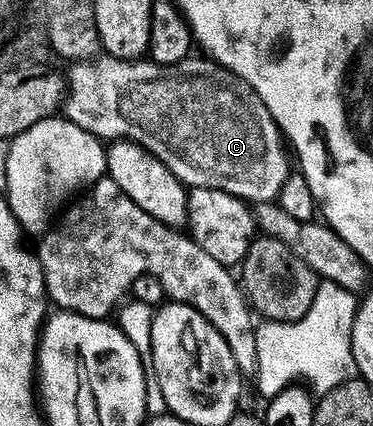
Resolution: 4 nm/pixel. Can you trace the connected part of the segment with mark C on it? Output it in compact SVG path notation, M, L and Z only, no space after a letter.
M99 56L94 60L84 60L74 63L70 67L71 71L66 71L65 74L65 81L67 83L65 117L73 124L85 128L90 134L95 134L101 140L126 140L128 142L136 142L139 146L143 146L150 154L157 156L157 160L165 163L181 179L184 186L188 188L200 186L201 188L224 190L233 196L242 198L248 204L276 201L279 193L282 191L282 186L285 184L288 176L293 172L293 162L289 157L289 150L285 145L285 139L279 133L279 126L273 120L269 108L265 108L261 96L257 96L257 92L253 92L253 88L249 84L245 84L245 80L241 80L236 74L229 72L224 66L219 65L219 63L212 62L206 56L195 57L188 56L183 61L172 66L162 66L150 60L128 60L110 56Z

